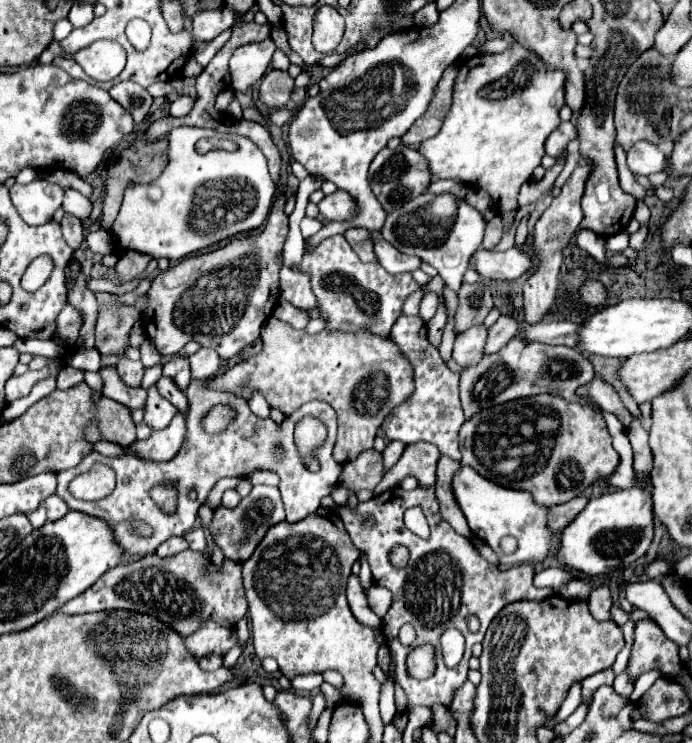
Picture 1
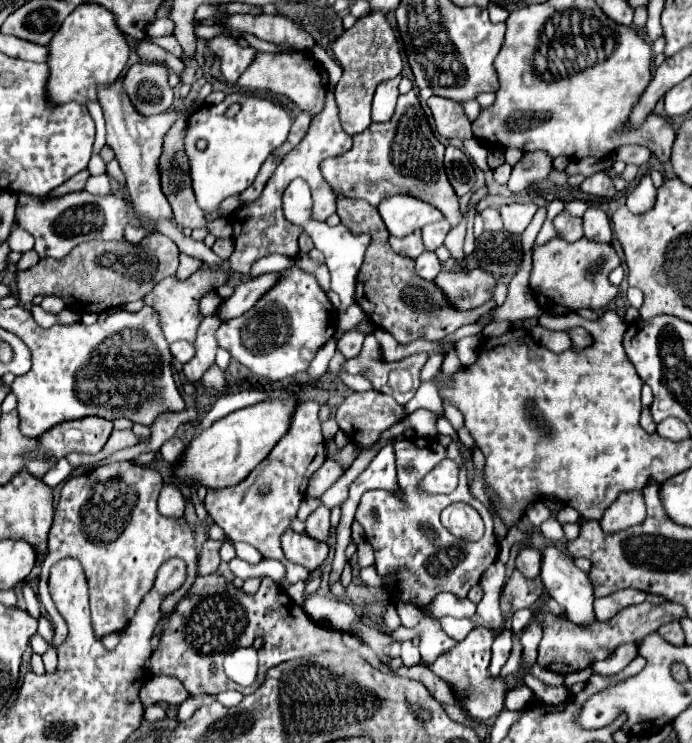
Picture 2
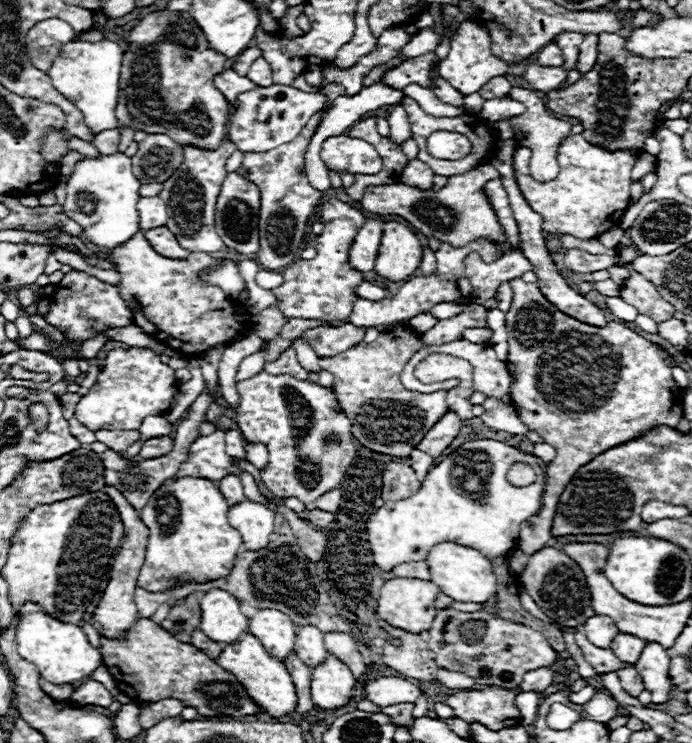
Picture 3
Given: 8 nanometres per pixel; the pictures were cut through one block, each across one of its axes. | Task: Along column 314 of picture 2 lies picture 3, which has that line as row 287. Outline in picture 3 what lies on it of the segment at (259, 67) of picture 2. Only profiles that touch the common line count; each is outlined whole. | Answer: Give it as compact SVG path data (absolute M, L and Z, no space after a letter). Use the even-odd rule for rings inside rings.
M72 270L64 276L64 280L58 284L56 294L52 294L52 300L56 302L52 310L44 316L48 324L62 328L66 336L74 342L74 348L92 338L98 336L104 328L118 328L132 324L132 312L126 308L124 300L118 296L118 290L86 272Z

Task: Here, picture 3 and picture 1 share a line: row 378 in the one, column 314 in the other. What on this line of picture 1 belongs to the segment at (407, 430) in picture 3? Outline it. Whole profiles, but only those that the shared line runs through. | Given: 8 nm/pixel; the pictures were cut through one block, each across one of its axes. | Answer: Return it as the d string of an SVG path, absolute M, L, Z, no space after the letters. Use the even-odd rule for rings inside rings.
M270 318L262 328L264 348L260 354L238 362L228 368L222 376L208 382L210 388L220 388L222 392L234 392L236 396L250 400L254 392L260 392L266 402L280 410L284 416L298 410L308 400L328 402L338 414L338 438L334 446L334 460L338 464L354 460L360 452L370 448L370 430L378 430L382 420L392 412L394 406L402 404L414 390L412 384L412 366L400 354L396 344L390 338L380 338L366 330L362 332L318 332L306 334L304 330L294 330L292 326Z

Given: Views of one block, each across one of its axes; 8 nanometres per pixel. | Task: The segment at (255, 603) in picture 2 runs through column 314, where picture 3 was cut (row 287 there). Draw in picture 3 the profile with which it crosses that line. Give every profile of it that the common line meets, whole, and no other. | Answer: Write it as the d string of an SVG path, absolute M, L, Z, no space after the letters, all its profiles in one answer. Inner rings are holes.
M632 272L632 276L624 282L620 298L634 306L640 314L646 314L650 318L654 318L656 322L664 322L668 318L674 316L674 306L668 304L660 292L654 288L652 282L648 282L642 274Z

